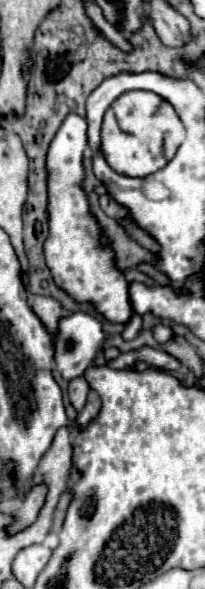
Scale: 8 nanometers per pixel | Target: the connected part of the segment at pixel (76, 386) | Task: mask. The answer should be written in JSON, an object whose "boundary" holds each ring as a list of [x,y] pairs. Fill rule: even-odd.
{"boundary":[[[83,377],[73,379],[73,381],[69,383],[69,399],[71,399],[71,405],[75,407],[75,411],[81,411],[81,409],[83,409],[85,401],[87,401],[89,389],[91,389],[91,387],[89,387],[89,383],[87,383]]]}

